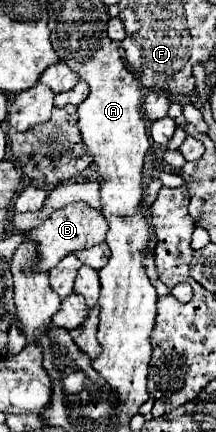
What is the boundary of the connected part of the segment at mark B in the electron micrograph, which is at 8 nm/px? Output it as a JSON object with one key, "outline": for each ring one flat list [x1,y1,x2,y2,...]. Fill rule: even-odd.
{"outline":[[70,203,62,209,56,209,42,225,28,231,28,237,38,241,38,249,40,249,40,261,36,265,38,271,48,271,50,267,58,265,60,259,66,257,68,253,76,253,80,249,102,243,106,237,106,231,108,231,108,223,104,215,86,203]]}

